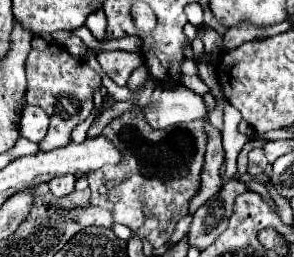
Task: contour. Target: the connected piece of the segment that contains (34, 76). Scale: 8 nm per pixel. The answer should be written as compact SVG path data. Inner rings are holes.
M32 38L32 50L26 60L26 78L26 104L40 106L50 116L50 130L46 134L46 140L42 140L40 150L48 152L66 146L70 142L70 132L80 122L84 122L94 108L94 92L102 88L100 74L96 74L86 64L86 60L72 58L66 48L60 48L60 44L46 42L42 38Z

